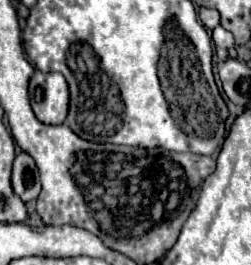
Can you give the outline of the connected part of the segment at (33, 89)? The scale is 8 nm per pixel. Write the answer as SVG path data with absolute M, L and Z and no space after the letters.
M40 70L34 72L34 76L30 78L30 104L38 120L42 120L44 124L62 124L68 114L68 100L70 100L68 84L60 72L48 72L48 74Z

